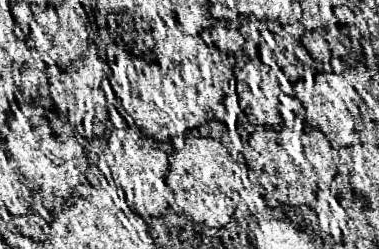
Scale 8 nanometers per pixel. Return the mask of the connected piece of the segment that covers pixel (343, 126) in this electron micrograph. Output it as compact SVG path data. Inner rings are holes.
M311 67L304 69L300 80L293 84L292 95L303 108L305 123L311 128L319 128L333 148L351 146L357 142L355 120L359 118L359 96L345 74L339 72L313 73Z

